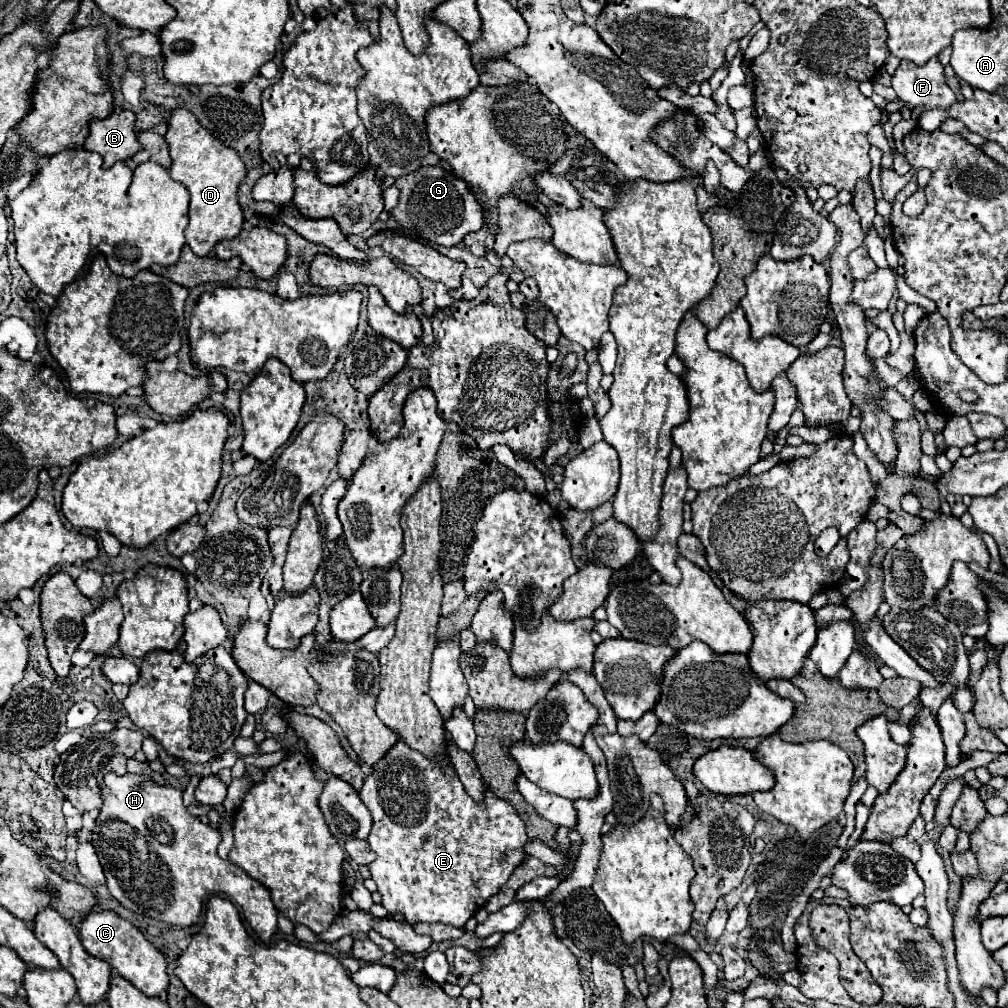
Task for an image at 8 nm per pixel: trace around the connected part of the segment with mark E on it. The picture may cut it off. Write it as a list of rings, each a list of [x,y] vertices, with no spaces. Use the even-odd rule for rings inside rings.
[[[398,740],[396,746],[392,748],[392,752],[388,752],[388,754],[374,766],[372,774],[364,780],[364,786],[362,786],[362,790],[360,790],[360,798],[362,798],[362,802],[368,806],[368,810],[372,812],[372,818],[374,818],[374,824],[372,824],[372,830],[370,830],[370,836],[368,836],[368,844],[370,844],[370,848],[376,852],[376,860],[374,860],[368,868],[370,868],[370,872],[372,872],[372,880],[378,884],[378,892],[382,894],[382,904],[386,906],[388,914],[402,912],[402,914],[406,916],[406,922],[408,922],[408,924],[416,924],[416,922],[442,922],[442,924],[450,924],[450,926],[456,926],[456,928],[464,928],[466,920],[472,918],[480,908],[484,907],[488,899],[499,892],[500,888],[502,888],[502,884],[504,884],[504,882],[508,880],[508,876],[512,874],[512,870],[514,870],[518,864],[522,864],[522,860],[524,860],[524,856],[526,856],[522,846],[524,846],[526,840],[528,840],[524,822],[520,820],[520,816],[516,814],[516,810],[514,810],[508,802],[496,798],[490,790],[488,790],[486,794],[488,794],[488,796],[486,796],[484,804],[478,806],[478,804],[466,794],[464,786],[460,784],[460,780],[458,780],[458,776],[456,776],[456,772],[454,772],[454,768],[452,768],[452,764],[446,762],[446,764],[440,768],[438,764],[430,762],[424,754],[420,754],[420,752],[416,752],[416,750],[412,750],[412,748],[408,748],[402,740]]]

